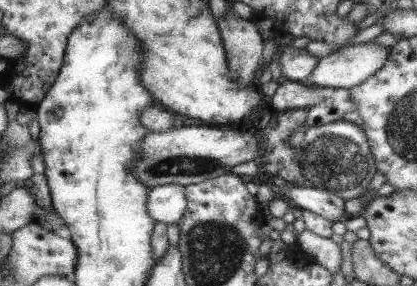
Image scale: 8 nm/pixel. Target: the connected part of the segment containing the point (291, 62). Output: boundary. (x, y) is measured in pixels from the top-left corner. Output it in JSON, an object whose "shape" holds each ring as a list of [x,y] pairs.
{"shape":[[[283,48],[279,53],[279,64],[281,65],[281,75],[287,81],[307,83],[311,78],[311,71],[315,70],[315,65],[319,58],[311,56],[305,50],[293,50]]]}

